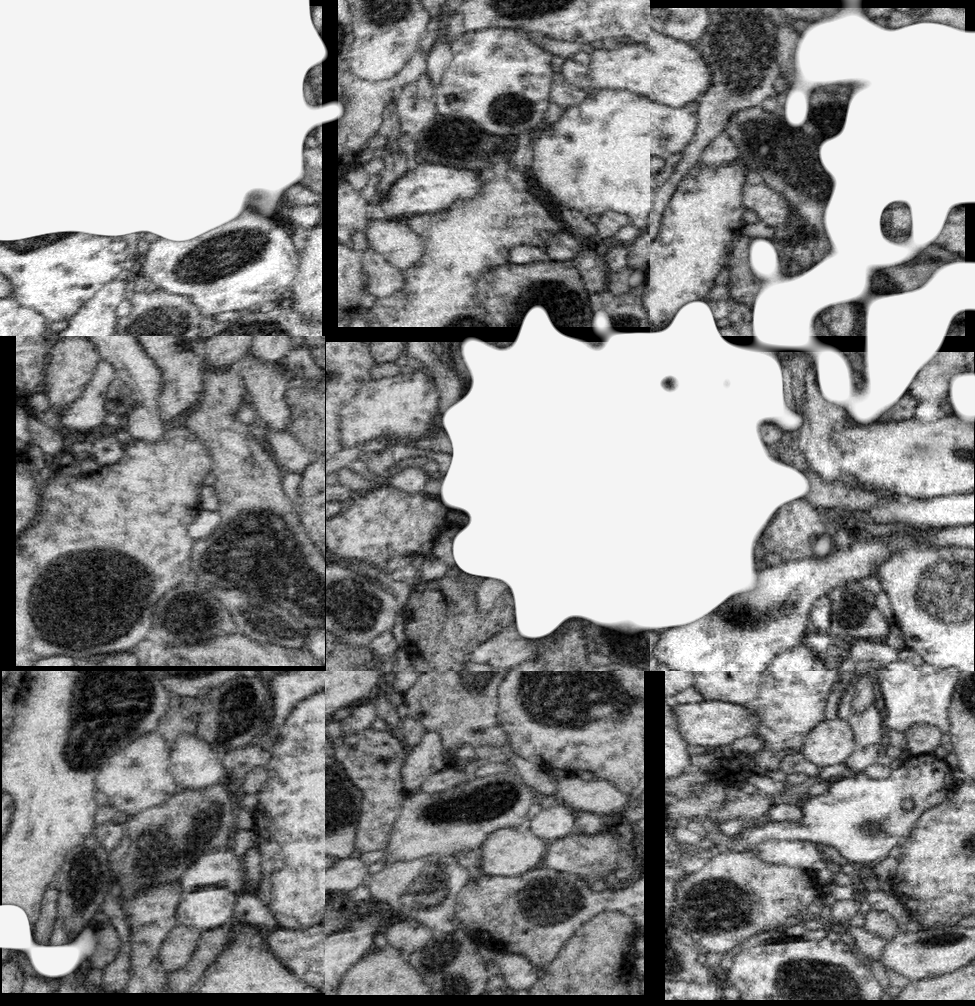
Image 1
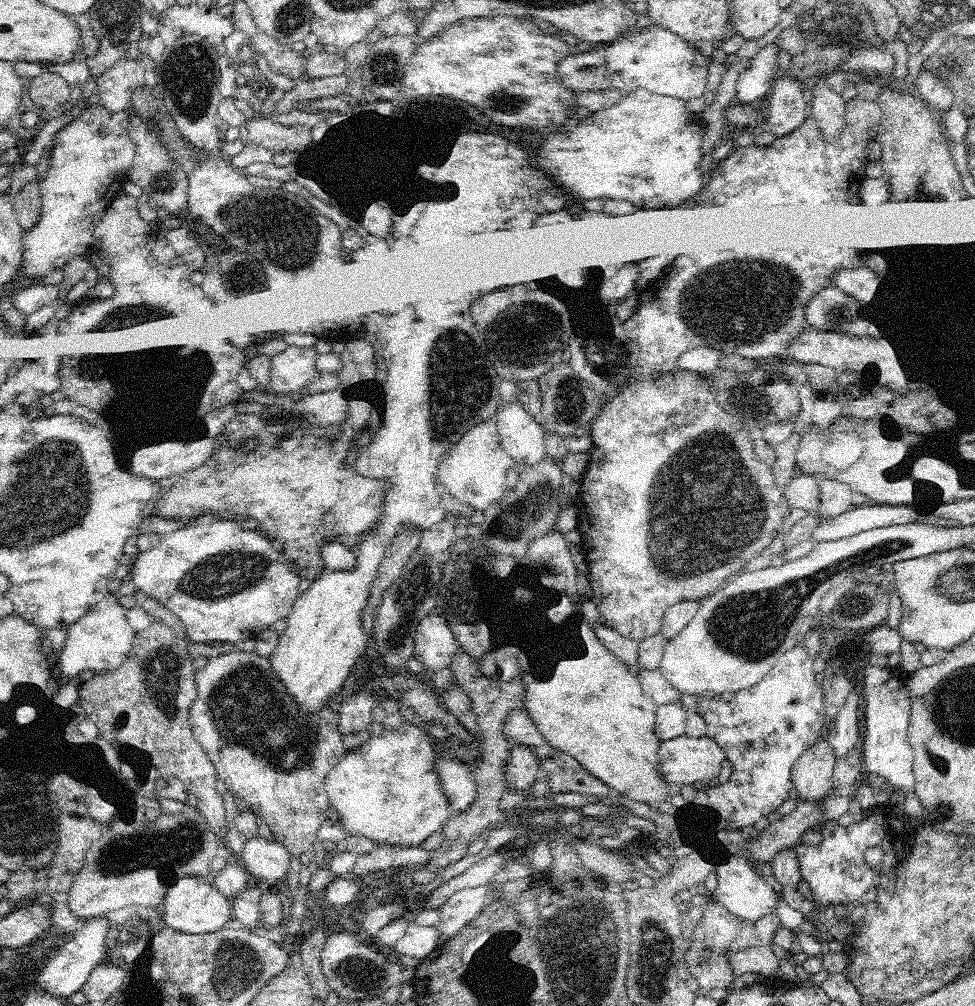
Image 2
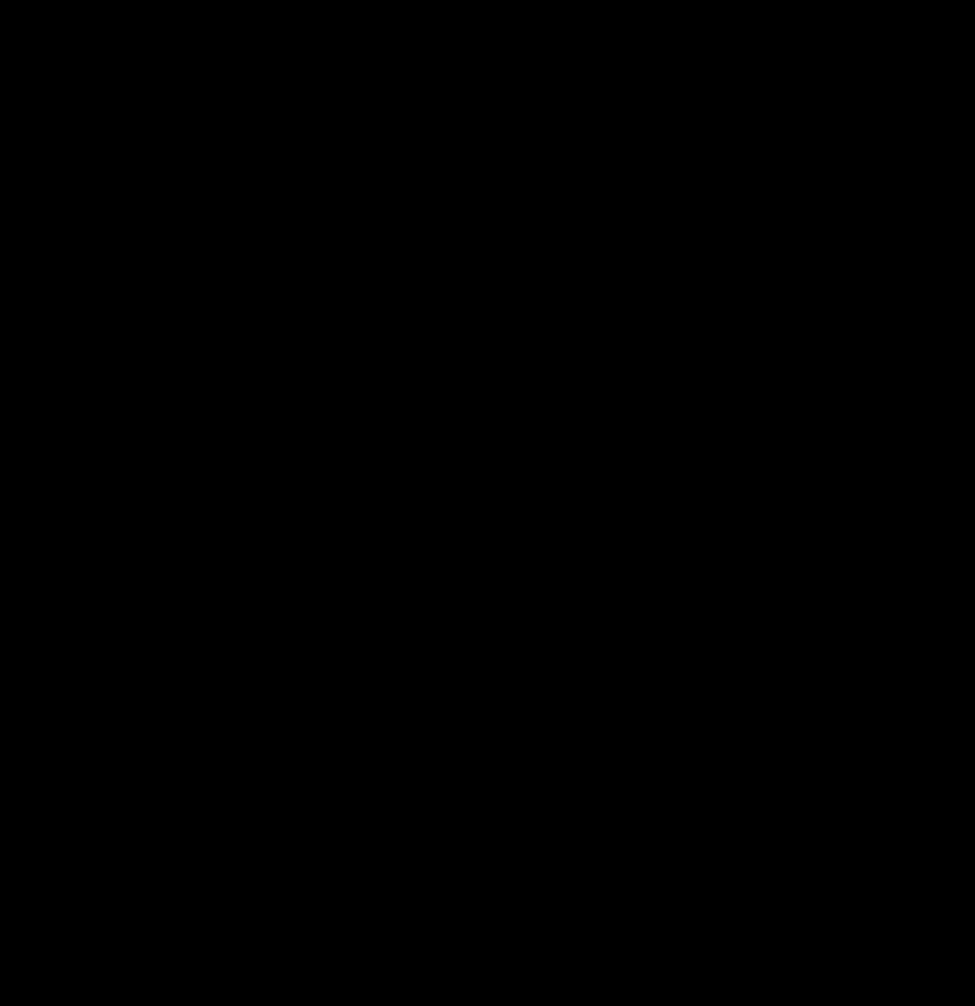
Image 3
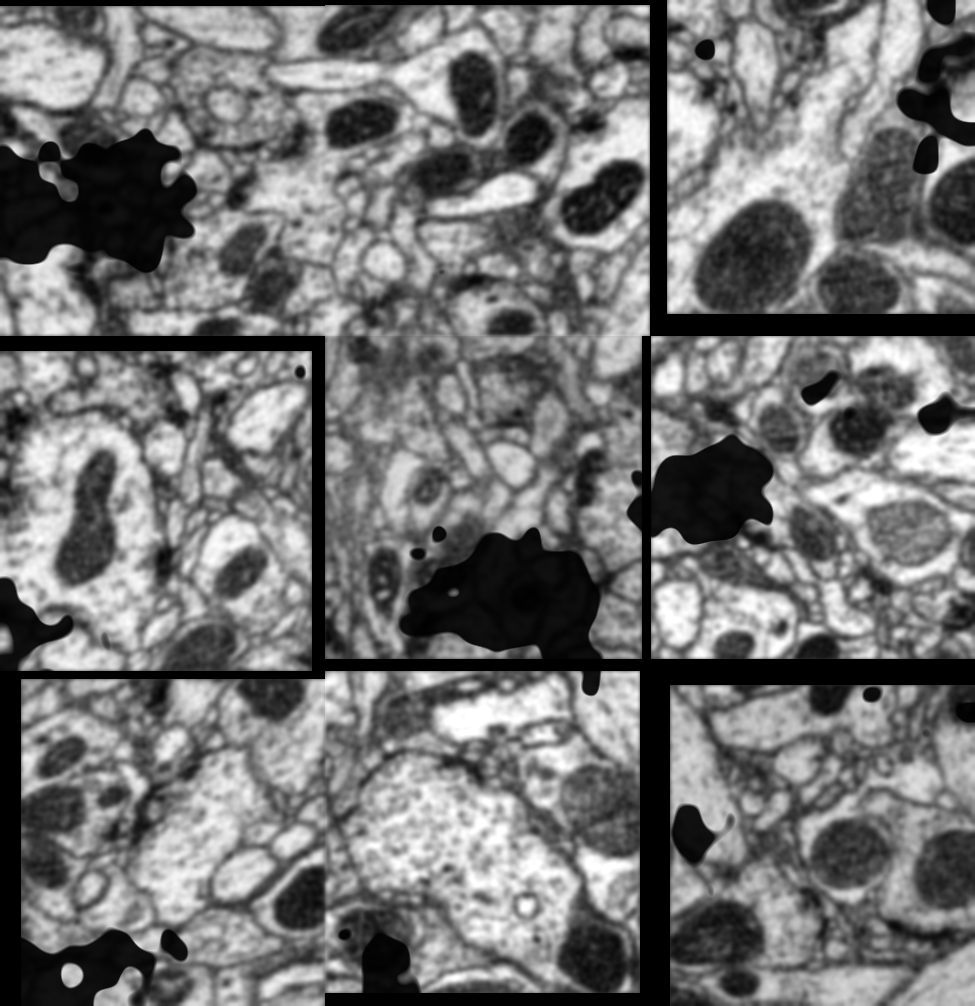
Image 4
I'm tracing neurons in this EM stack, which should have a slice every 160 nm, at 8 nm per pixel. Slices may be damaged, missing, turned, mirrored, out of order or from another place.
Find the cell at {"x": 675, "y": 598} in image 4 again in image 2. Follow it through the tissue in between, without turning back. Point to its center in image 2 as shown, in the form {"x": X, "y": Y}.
{"x": 671, "y": 722}

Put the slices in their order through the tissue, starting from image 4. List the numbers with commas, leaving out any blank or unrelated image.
4, 1, 2

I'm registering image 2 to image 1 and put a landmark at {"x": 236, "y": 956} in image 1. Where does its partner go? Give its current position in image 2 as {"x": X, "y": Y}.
{"x": 577, "y": 667}

